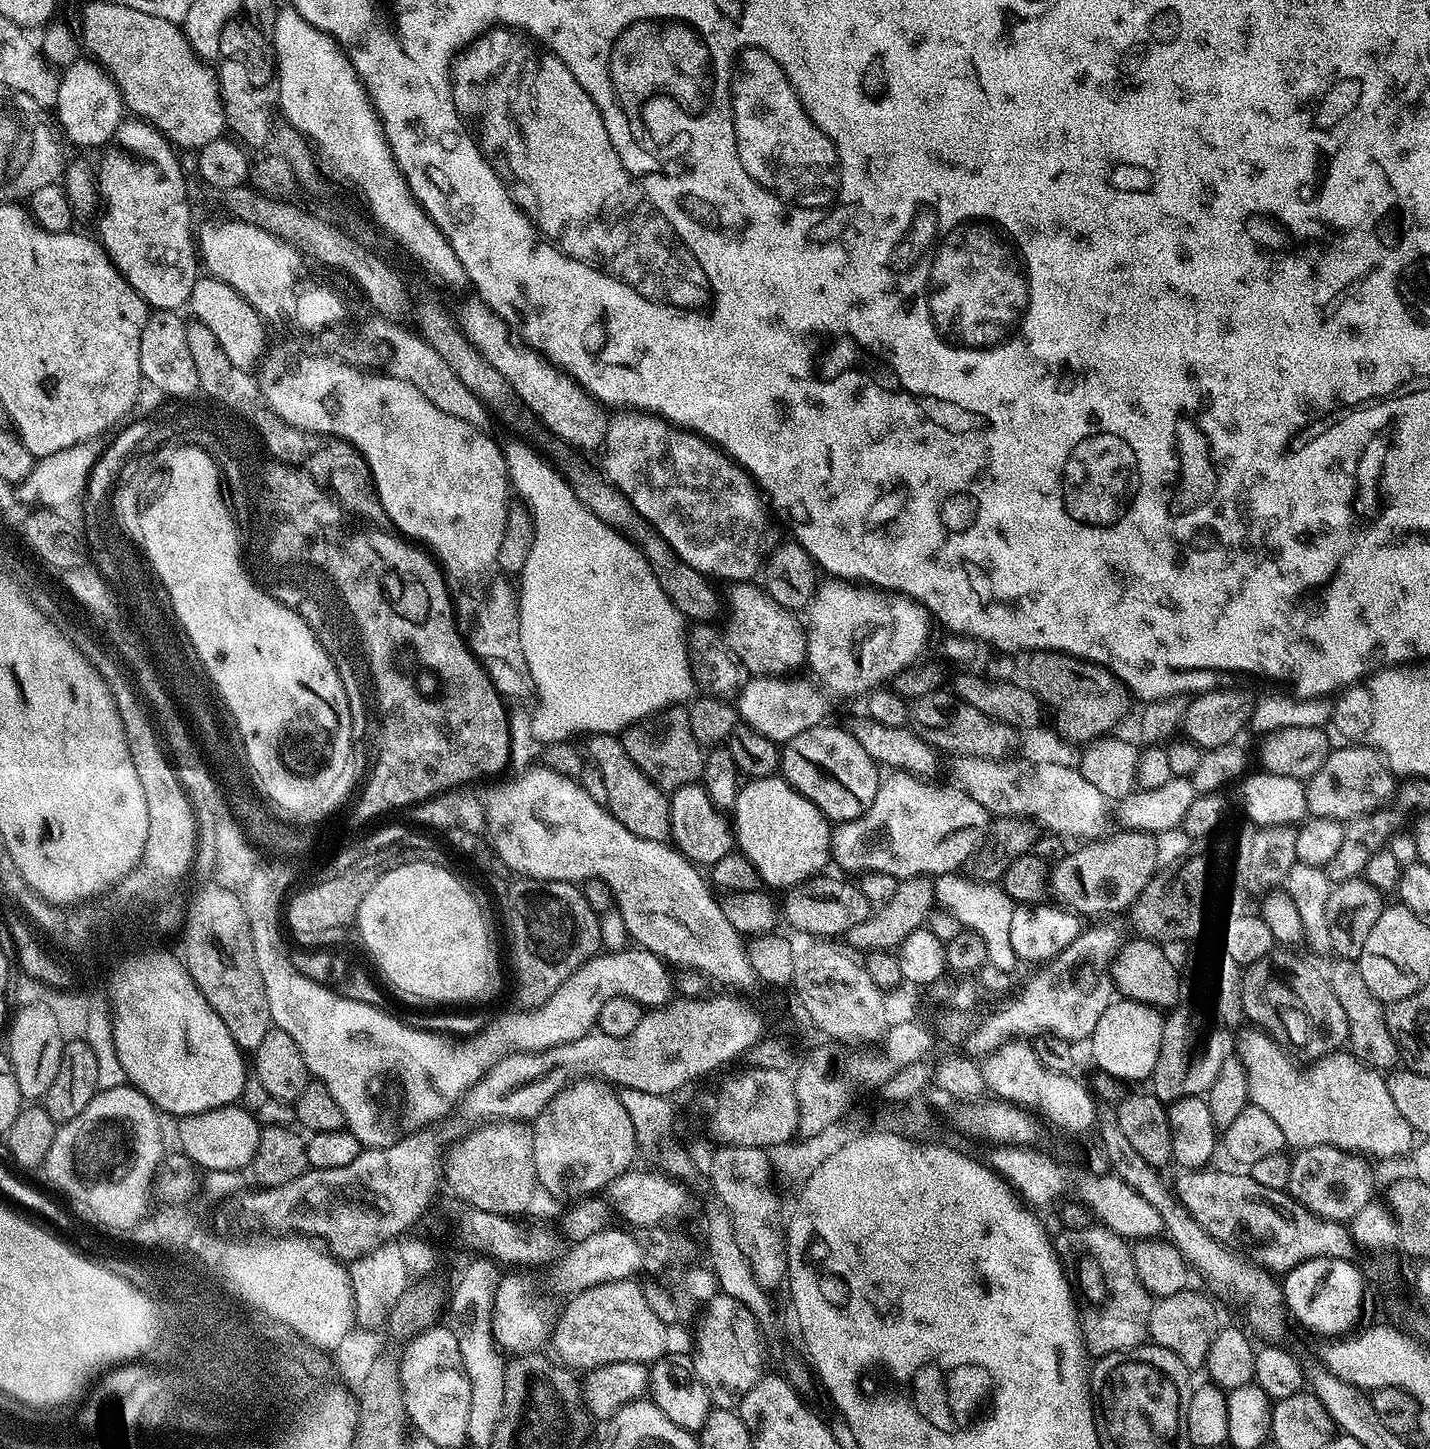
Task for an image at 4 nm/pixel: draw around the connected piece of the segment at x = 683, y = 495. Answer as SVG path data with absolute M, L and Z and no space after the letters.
M624 410L609 419L603 452L608 483L662 534L686 566L727 582L748 582L761 571L764 508L766 512L762 494L752 477L715 444L659 416Z

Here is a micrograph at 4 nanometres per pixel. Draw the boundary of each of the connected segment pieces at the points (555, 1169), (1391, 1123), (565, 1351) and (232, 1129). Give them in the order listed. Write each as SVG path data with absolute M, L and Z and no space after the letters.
M577 1080L563 1088L544 1107L542 1114L536 1116L531 1129L536 1183L543 1191L545 1188L550 1195L560 1200L577 1202L603 1193L621 1174L633 1167L632 1159L638 1156L634 1122L630 1122L630 1114L626 1114L626 1106L622 1106L619 1091L602 1080Z
M1252 1031L1238 1040L1238 1055L1248 1071L1248 1095L1255 1107L1266 1110L1266 1114L1270 1114L1270 1118L1282 1126L1285 1141L1290 1148L1299 1150L1313 1148L1315 1144L1332 1144L1346 1152L1355 1152L1365 1158L1377 1156L1380 1160L1396 1160L1399 1156L1407 1157L1413 1151L1414 1133L1410 1122L1406 1122L1406 1118L1398 1112L1398 1106L1390 1096L1388 1081L1377 1069L1357 1060L1348 1050L1321 1055L1316 1060L1317 1064L1299 1068L1266 1031Z
M635 1279L615 1280L578 1292L554 1324L550 1344L556 1347L559 1363L573 1370L591 1370L614 1362L651 1365L669 1351L670 1328L654 1314L643 1287L636 1283Z
M239 1103L211 1108L198 1114L179 1117L175 1121L179 1151L185 1152L197 1169L210 1171L241 1171L252 1163L258 1150L261 1124Z

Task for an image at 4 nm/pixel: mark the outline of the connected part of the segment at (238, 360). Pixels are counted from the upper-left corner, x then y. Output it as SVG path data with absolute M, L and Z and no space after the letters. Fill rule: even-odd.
M204 274L199 277L199 280L194 283L194 290L190 301L190 309L192 308L192 312L197 321L199 323L205 324L206 326L210 326L210 331L214 333L214 338L218 338L218 346L222 346L222 350L226 350L226 358L230 358L230 362L236 367L243 370L248 370L252 364L255 365L257 361L261 359L265 355L266 347L264 348L264 343L267 342L268 336L264 333L264 324L266 324L265 317L261 316L259 312L254 310L254 306L250 306L250 302L246 302L246 298L242 298L242 294L238 294L238 290L234 290L227 284L226 282L222 282L218 278L214 278L213 276Z

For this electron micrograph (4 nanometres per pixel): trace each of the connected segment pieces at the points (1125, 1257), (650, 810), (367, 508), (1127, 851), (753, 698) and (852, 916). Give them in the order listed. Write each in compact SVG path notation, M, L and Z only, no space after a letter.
M1103 1226L1082 1230L1065 1228L1057 1233L1054 1236L1056 1254L1074 1277L1074 1284L1082 1301L1078 1315L1080 1335L1084 1337L1087 1355L1099 1358L1106 1354L1125 1352L1145 1343L1149 1339L1150 1297L1142 1282L1138 1282L1129 1241Z
M609 732L591 733L585 740L585 751L591 763L600 770L607 789L607 809L616 820L622 822L631 833L647 840L669 837L669 797L652 780L642 774L633 759L626 753L623 741Z
M335 438L321 443L320 448L314 450L314 454L310 454L306 471L314 478L316 485L323 488L345 513L352 515L353 512L372 526L384 526L389 523L388 515L378 498L378 490L370 466L353 444Z
M1120 830L1118 832L1119 833L1117 834L1117 836L1115 836L1115 834L1109 834L1098 840L1081 843L1079 847L1077 847L1080 848L1077 850L1077 852L1072 852L1069 854L1069 856L1064 857L1062 857L1063 855L1061 855L1059 859L1055 861L1055 863L1057 862L1057 864L1054 865L1053 868L1051 865L1050 880L1052 876L1052 892L1054 895L1056 895L1055 903L1059 905L1059 907L1066 908L1070 912L1075 912L1076 915L1081 918L1087 918L1087 916L1100 916L1096 918L1104 918L1107 917L1104 916L1107 914L1107 912L1120 912L1123 910L1124 907L1125 911L1125 909L1133 905L1136 899L1139 898L1139 894L1145 886L1146 878L1152 876L1152 874L1156 872L1158 868L1158 864L1156 864L1156 844L1154 841L1152 841L1155 839L1153 839L1153 837L1149 835L1149 833L1142 831Z
M752 676L738 693L734 707L739 719L747 727L758 730L778 746L783 746L794 734L812 728L825 719L824 704L820 696L800 678L781 678L779 676Z
M821 874L813 876L805 884L798 884L787 893L782 900L783 917L793 924L808 938L840 938L850 930L850 926L858 926L874 911L874 904L863 893L861 885L848 880L839 880L836 876Z

